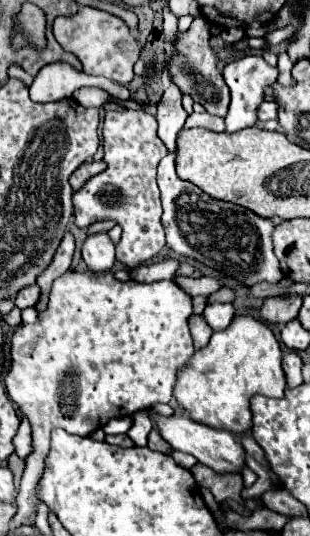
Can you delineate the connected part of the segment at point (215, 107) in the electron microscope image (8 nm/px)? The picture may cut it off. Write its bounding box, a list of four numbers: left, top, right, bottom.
[167,18,229,118]

